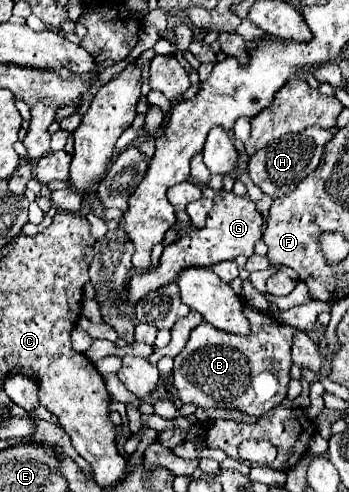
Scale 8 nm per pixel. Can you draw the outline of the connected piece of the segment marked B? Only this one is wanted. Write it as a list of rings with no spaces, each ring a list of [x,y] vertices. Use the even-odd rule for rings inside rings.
[[[244,306],[244,316],[250,320],[250,334],[240,336],[240,334],[230,334],[230,332],[220,332],[208,322],[198,324],[184,350],[174,358],[174,386],[178,388],[178,396],[184,404],[194,404],[198,408],[234,408],[244,414],[252,416],[262,416],[268,410],[276,408],[284,398],[290,382],[290,348],[292,348],[292,338],[296,334],[296,328],[284,326],[272,316],[258,312],[250,306]]]

